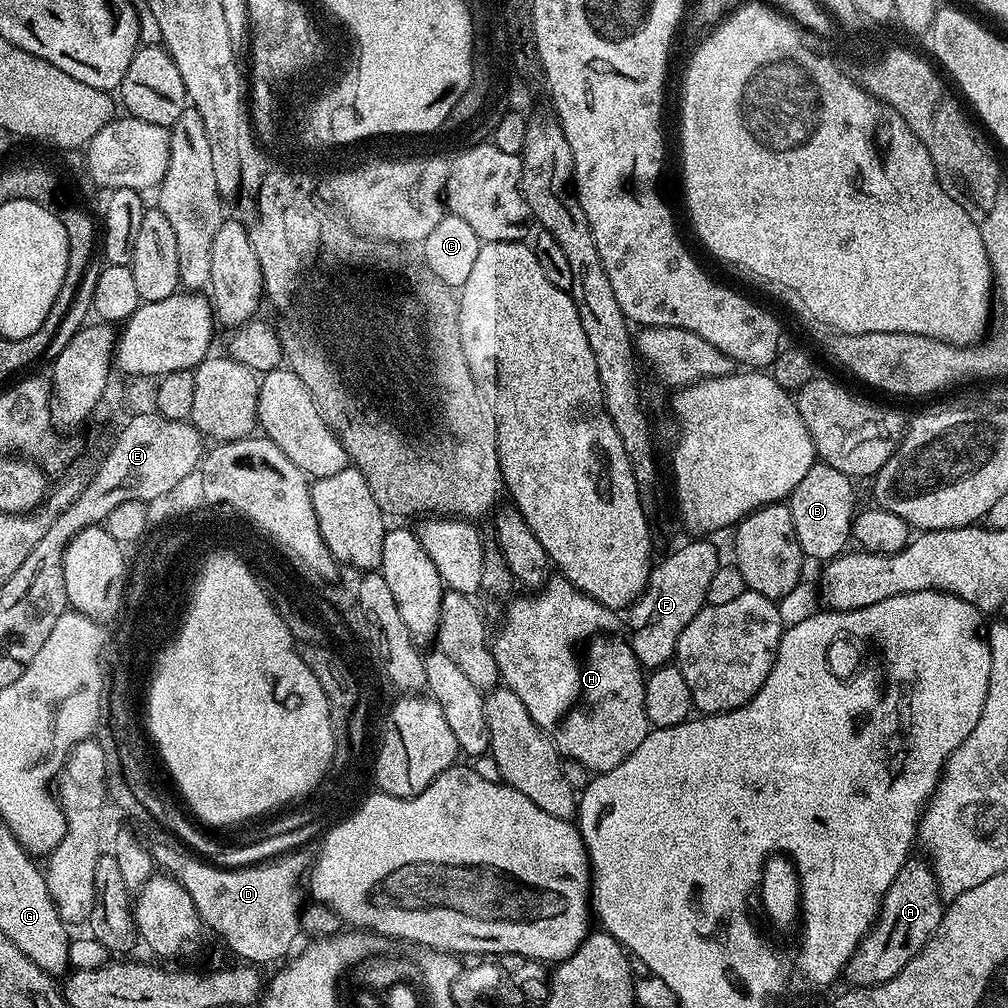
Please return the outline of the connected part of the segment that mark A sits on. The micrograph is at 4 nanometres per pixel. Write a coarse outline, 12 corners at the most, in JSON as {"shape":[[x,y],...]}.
{"shape":[[909,859],[844,967],[849,985],[894,978],[944,917],[936,873]]}

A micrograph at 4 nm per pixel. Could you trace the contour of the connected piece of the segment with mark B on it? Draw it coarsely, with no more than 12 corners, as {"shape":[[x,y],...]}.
{"shape":[[817,462],[790,497],[809,561],[849,547],[853,477]]}

